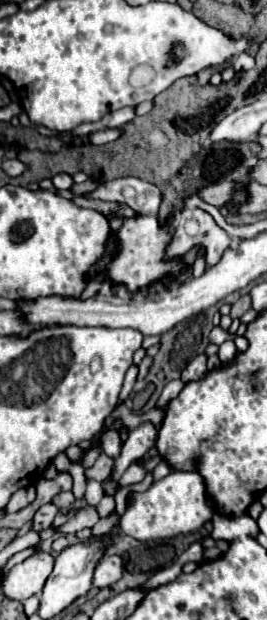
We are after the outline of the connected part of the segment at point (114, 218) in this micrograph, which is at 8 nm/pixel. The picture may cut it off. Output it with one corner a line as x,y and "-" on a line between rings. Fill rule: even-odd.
76,196
72,198
72,201
79,207
101,212
108,219
110,229
113,231
120,229
123,217
133,217
136,215
136,212
126,204
117,202
104,202
97,199
87,199
82,196

